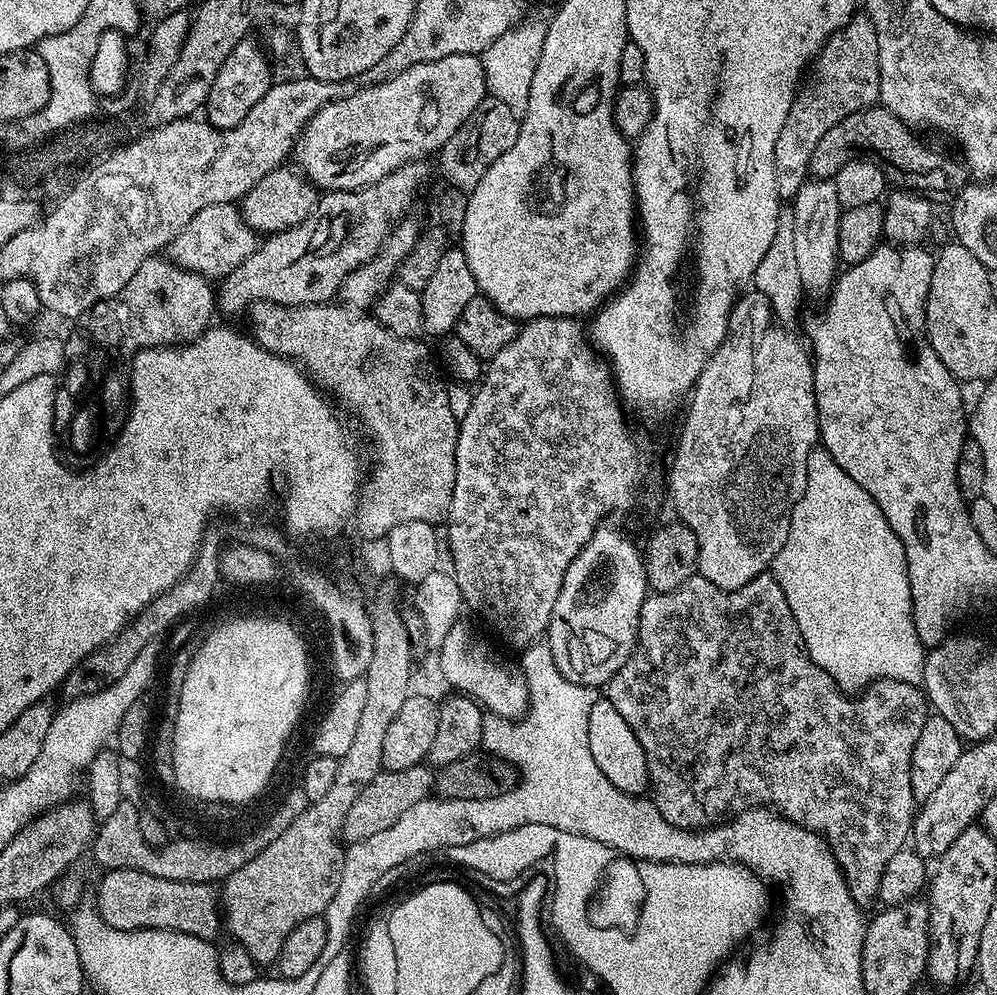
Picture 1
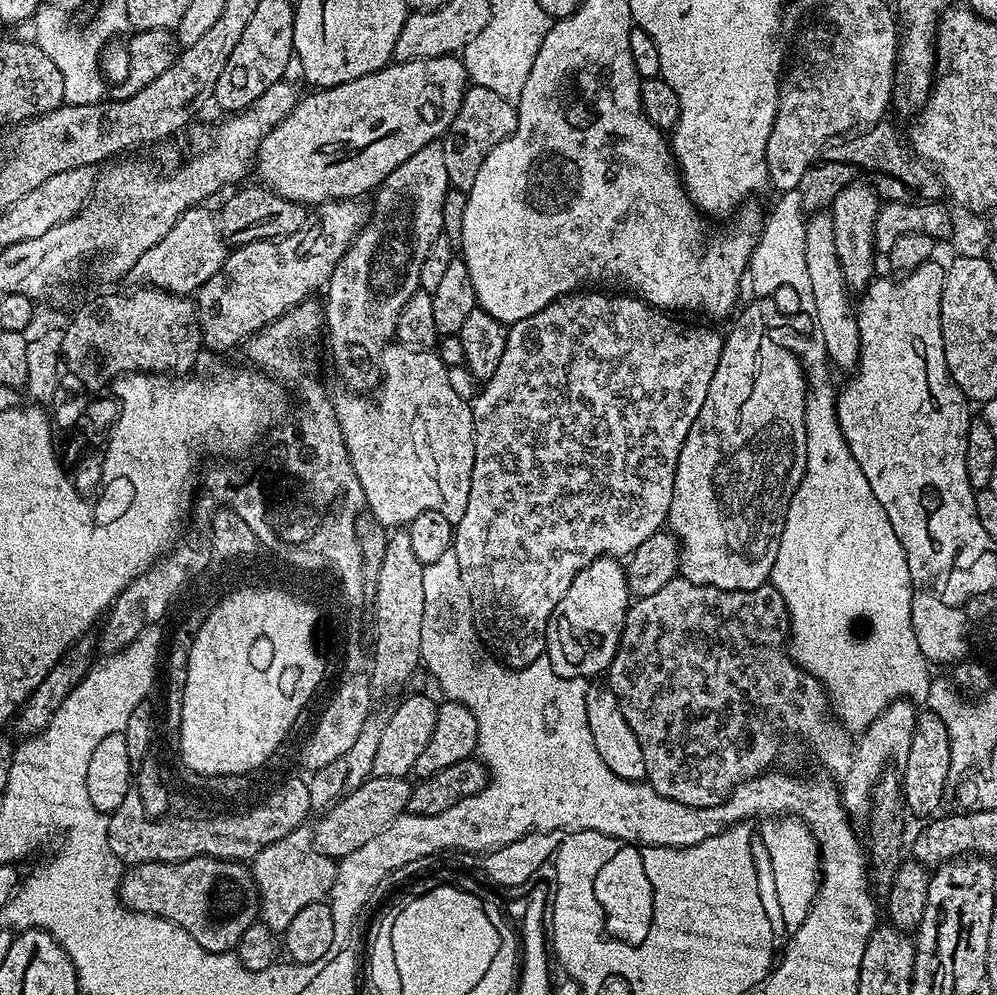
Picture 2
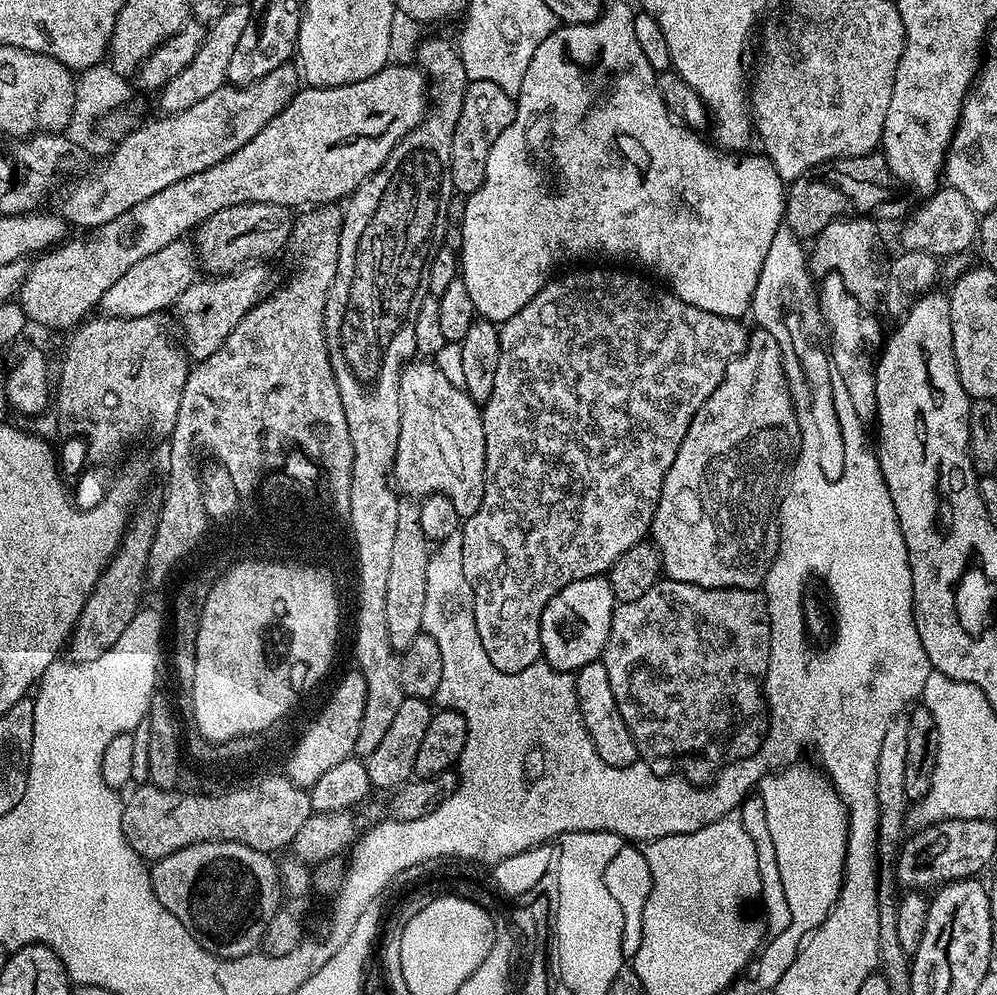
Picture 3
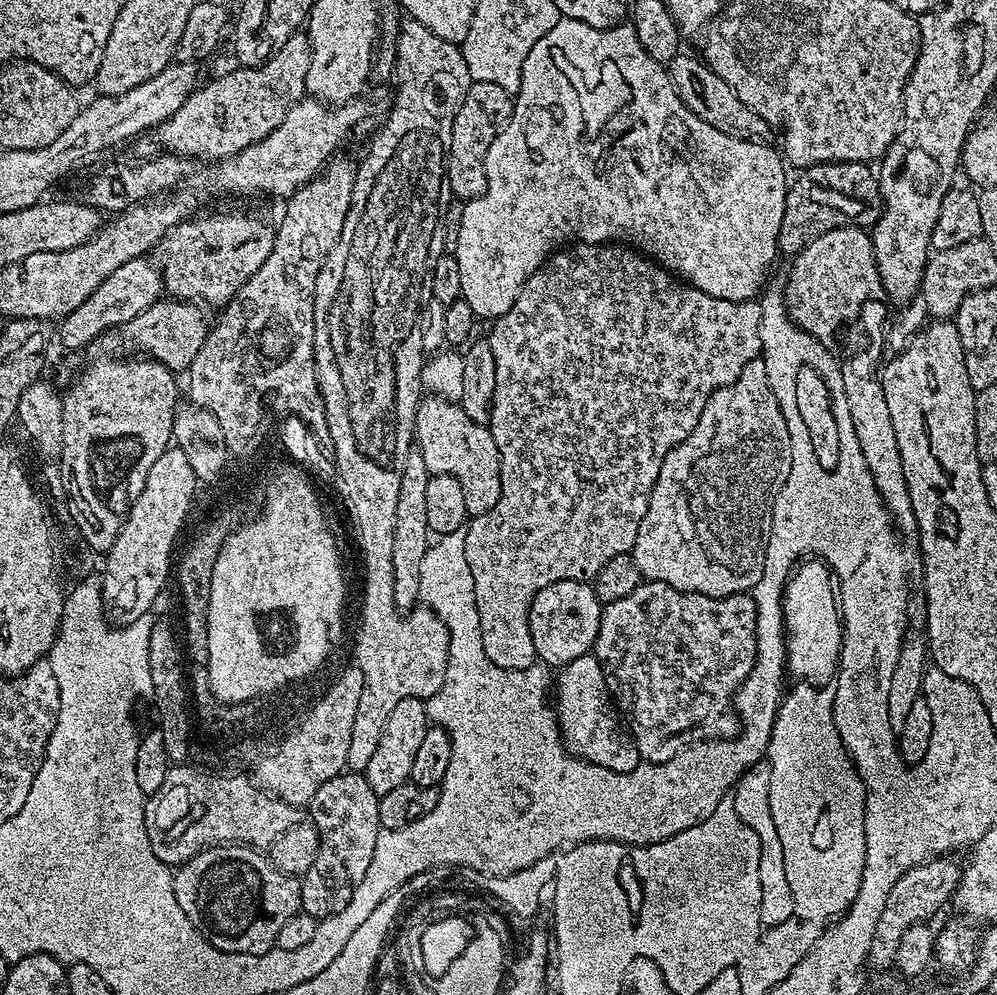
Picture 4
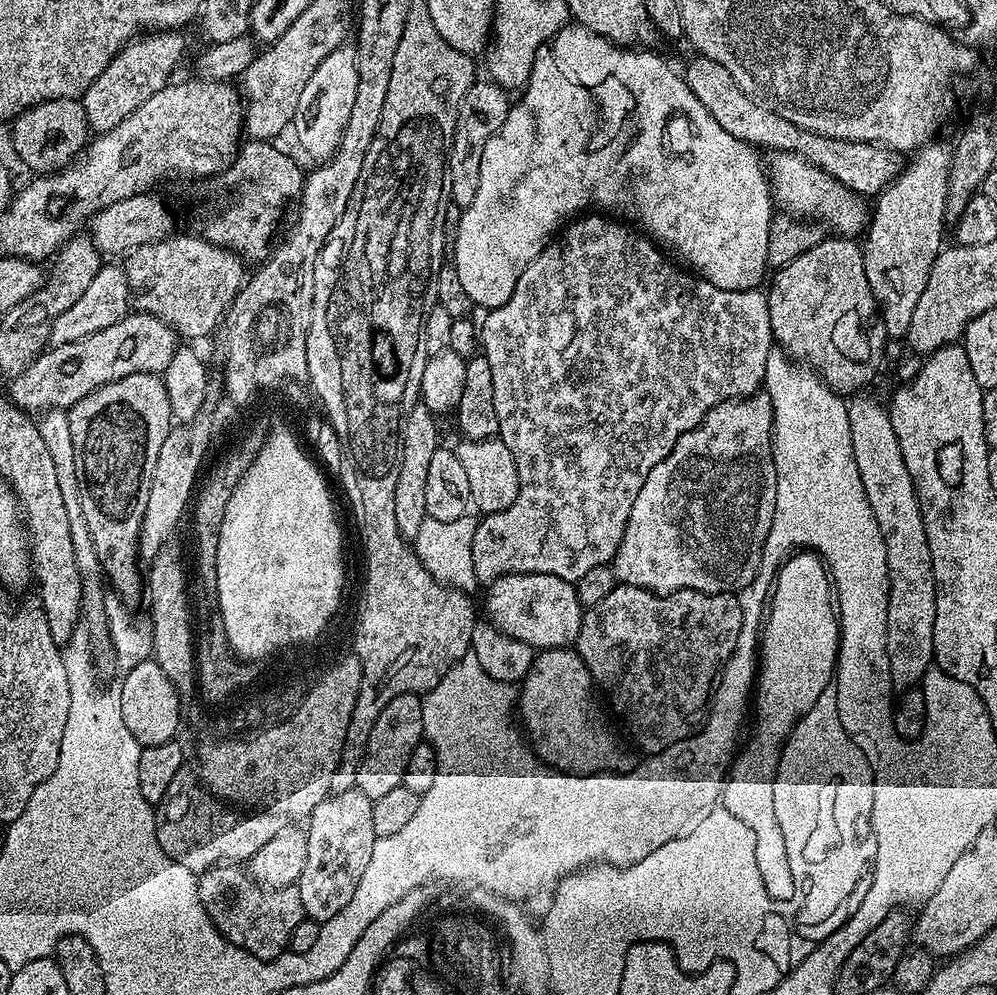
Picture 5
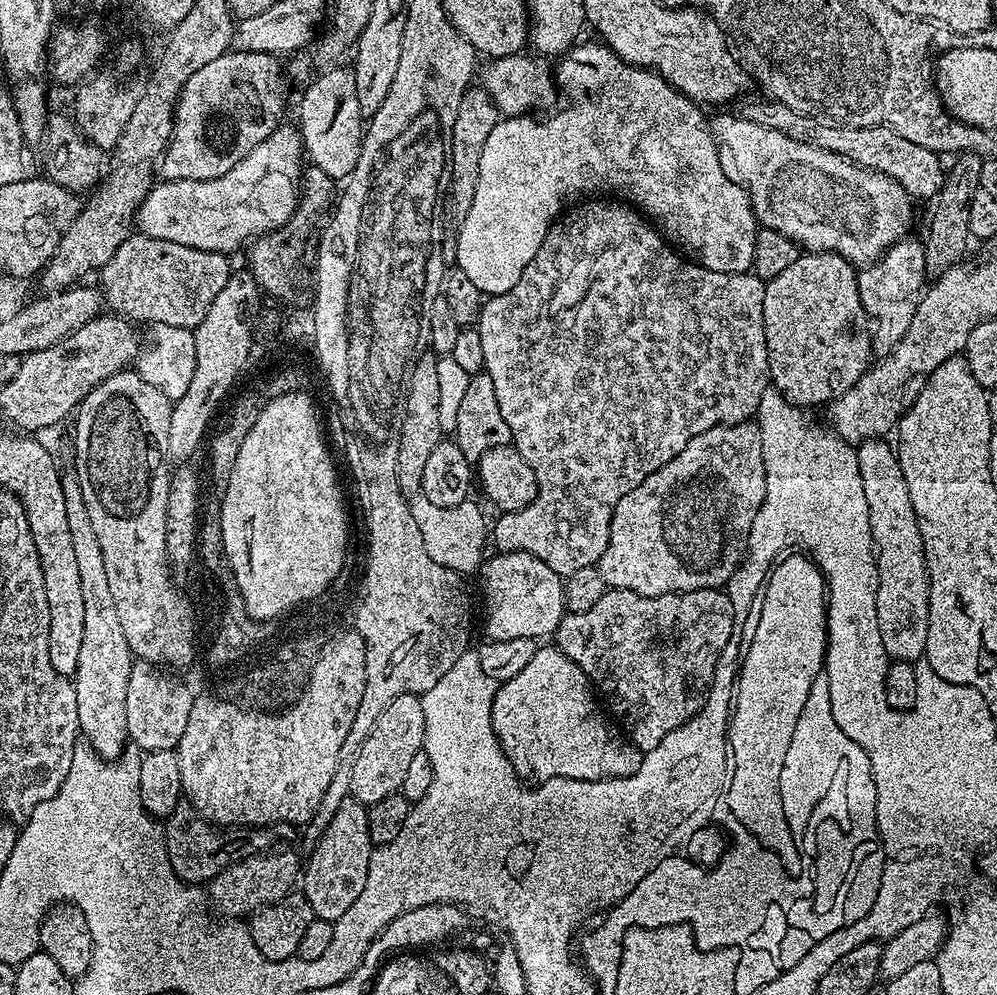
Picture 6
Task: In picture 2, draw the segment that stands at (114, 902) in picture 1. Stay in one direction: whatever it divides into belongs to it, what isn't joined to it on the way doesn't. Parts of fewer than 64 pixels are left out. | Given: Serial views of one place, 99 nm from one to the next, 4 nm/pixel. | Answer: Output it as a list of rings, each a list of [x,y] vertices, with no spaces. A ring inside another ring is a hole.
[[[199,856],[173,864],[150,862],[131,865],[122,876],[122,900],[133,912],[173,920],[190,934],[190,938],[194,938],[194,942],[198,942],[198,946],[211,952],[231,953],[242,934],[246,934],[251,924],[258,920],[258,897],[254,891],[251,867],[238,860],[216,860],[212,856]]]

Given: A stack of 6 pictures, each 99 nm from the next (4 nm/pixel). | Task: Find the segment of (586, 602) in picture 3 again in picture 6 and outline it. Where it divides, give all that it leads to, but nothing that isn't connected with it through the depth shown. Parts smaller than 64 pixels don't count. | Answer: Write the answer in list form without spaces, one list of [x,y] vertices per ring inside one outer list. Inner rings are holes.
[[[496,552],[483,561],[484,632],[488,640],[551,637],[566,614],[564,580],[553,565],[525,552]]]

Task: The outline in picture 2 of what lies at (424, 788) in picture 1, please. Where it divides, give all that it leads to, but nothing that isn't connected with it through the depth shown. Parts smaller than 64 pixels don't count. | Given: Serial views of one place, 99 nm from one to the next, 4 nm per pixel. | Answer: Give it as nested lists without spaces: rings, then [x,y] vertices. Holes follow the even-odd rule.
[[[372,776],[365,779],[356,789],[345,791],[344,795],[323,813],[324,816],[314,824],[314,846],[322,854],[339,858],[354,854],[358,846],[370,842],[377,834],[382,834],[390,822],[405,815],[413,785],[403,776]],[[365,783],[365,784],[364,784]],[[353,791],[353,792],[352,792]]]

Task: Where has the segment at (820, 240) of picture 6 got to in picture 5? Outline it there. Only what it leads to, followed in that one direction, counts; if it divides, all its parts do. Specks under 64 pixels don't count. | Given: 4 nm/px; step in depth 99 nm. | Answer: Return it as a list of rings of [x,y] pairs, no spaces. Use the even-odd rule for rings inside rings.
[[[772,152],[766,160],[768,189],[772,192],[772,203],[781,213],[803,221],[815,222],[825,229],[833,228],[840,238],[856,238],[867,229],[870,208],[865,197],[850,190],[818,166],[806,162],[793,152]]]

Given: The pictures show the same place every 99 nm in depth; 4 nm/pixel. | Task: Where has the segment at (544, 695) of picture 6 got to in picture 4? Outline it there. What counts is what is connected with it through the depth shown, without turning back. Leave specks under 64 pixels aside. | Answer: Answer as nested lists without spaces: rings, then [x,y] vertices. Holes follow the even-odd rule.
[[[595,654],[574,658],[574,662],[555,673],[554,704],[558,709],[564,747],[573,756],[615,772],[633,772],[642,763],[635,740],[618,719],[612,694],[608,691],[608,677]]]

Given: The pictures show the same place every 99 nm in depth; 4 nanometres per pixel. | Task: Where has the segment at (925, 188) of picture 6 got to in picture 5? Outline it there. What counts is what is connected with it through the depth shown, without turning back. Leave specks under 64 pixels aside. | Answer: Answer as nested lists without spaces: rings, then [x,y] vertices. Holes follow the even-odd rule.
[[[699,54],[693,57],[693,60],[682,68],[684,80],[690,90],[694,90],[694,98],[698,98],[698,102],[702,102],[706,110],[710,110],[714,122],[718,122],[718,126],[722,126],[726,134],[734,134],[734,138],[761,149],[798,154],[806,162],[818,166],[826,174],[830,174],[835,180],[865,198],[872,198],[883,192],[904,167],[905,157],[892,148],[885,148],[883,144],[826,138],[822,134],[802,130],[802,126],[794,126],[794,122],[782,118],[782,114],[774,114],[774,110],[750,98],[750,94],[746,94],[742,86],[738,86],[738,82],[730,78],[730,73],[723,66],[718,66],[718,62]]]

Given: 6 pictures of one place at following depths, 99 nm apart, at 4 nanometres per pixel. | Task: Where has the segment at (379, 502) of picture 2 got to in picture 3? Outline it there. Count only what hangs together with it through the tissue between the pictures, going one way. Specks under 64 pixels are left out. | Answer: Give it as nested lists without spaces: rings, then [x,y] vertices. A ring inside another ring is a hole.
[[[424,358],[405,363],[400,372],[398,402],[400,433],[390,473],[395,487],[412,498],[437,492],[454,502],[454,510],[461,518],[473,516],[484,493],[486,434],[482,430],[481,405],[473,402],[464,389],[451,384],[435,363]]]

